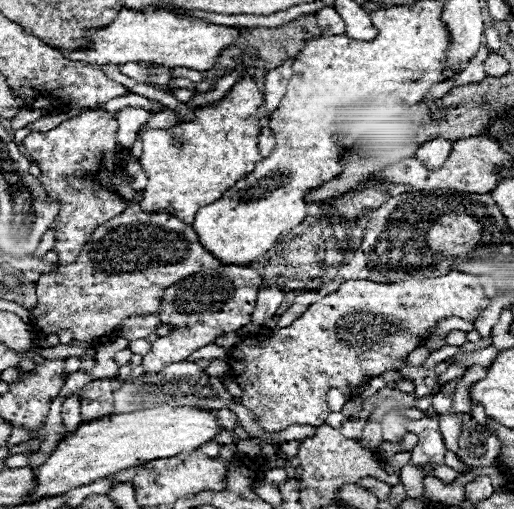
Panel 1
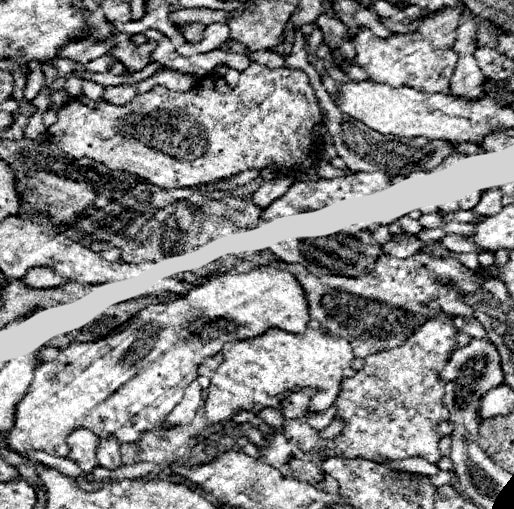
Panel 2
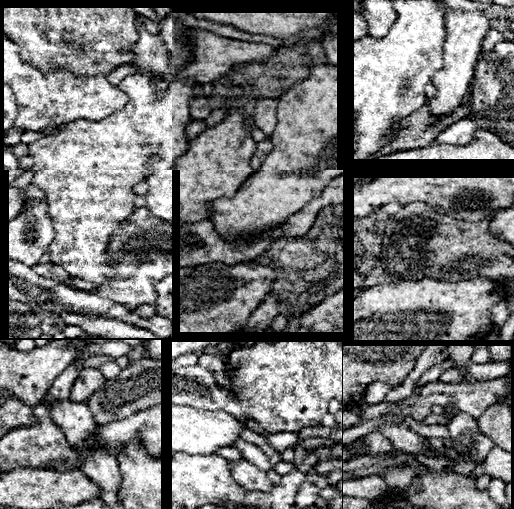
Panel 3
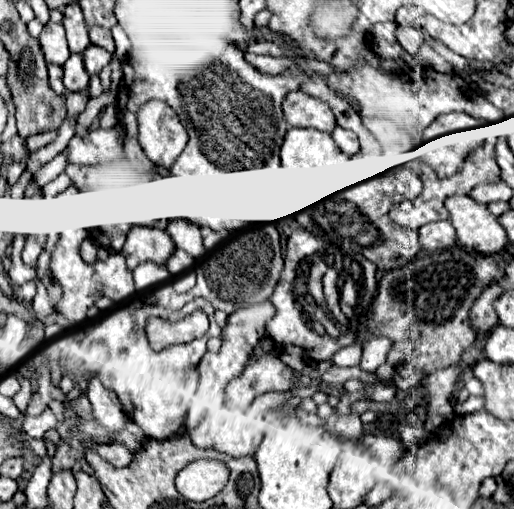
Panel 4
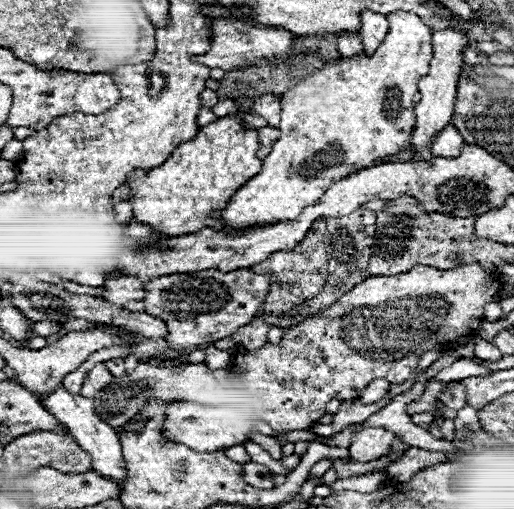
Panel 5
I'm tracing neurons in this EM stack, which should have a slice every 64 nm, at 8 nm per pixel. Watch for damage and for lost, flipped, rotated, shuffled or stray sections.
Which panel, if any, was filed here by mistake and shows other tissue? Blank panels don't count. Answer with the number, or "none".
4

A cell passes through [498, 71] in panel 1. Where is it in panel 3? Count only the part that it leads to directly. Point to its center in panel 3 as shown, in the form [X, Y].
[507, 49]

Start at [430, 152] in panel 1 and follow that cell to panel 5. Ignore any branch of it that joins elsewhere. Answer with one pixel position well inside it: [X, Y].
[450, 142]

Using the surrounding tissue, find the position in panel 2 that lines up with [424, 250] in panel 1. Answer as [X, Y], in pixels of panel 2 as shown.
[95, 188]

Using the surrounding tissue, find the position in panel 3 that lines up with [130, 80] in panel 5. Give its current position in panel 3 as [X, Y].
[134, 88]

